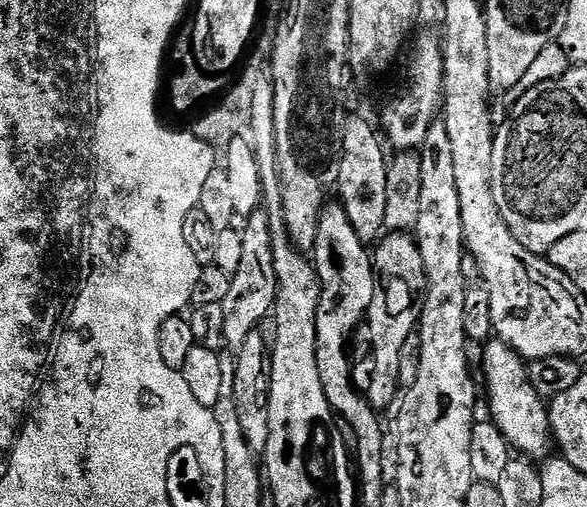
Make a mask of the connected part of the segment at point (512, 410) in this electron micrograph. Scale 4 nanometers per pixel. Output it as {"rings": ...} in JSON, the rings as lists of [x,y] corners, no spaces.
{"rings":[[[498,339],[488,340],[482,349],[483,381],[487,384],[487,401],[491,404],[490,420],[494,421],[501,435],[505,435],[512,450],[519,452],[520,449],[523,452],[520,454],[527,459],[546,458],[553,449],[551,415],[548,402],[537,395],[537,391],[533,391],[533,383],[529,383],[528,362]]]}

